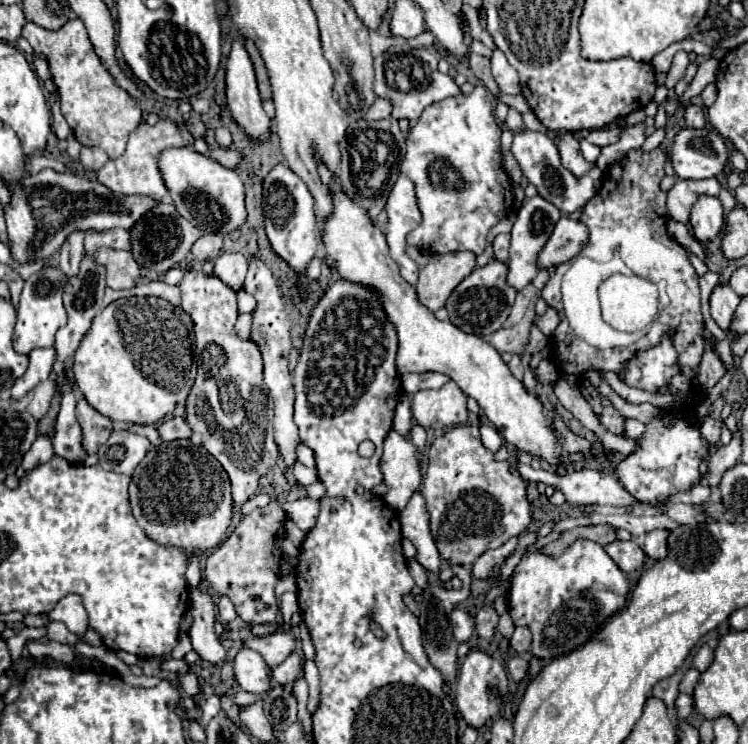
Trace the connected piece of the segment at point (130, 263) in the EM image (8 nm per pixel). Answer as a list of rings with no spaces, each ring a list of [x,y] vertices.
[[[100,247],[96,253],[98,265],[106,267],[106,283],[112,289],[132,289],[140,277],[140,267],[130,251]]]

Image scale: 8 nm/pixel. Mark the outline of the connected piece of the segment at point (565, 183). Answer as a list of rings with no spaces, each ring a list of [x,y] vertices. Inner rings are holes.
[[[536,131],[516,133],[514,141],[512,141],[512,153],[514,153],[516,161],[520,163],[522,173],[528,177],[530,183],[536,185],[538,195],[544,197],[546,201],[550,201],[552,205],[556,205],[562,213],[574,213],[576,209],[580,209],[588,199],[592,199],[598,193],[598,187],[602,187],[600,182],[604,174],[597,166],[594,166],[589,174],[580,179],[574,177],[566,167],[562,167],[556,143],[544,133],[536,133]]]

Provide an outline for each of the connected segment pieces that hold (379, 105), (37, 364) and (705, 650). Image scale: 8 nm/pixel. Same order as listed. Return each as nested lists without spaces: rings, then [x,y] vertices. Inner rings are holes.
[[[376,99],[376,103],[366,113],[366,119],[388,119],[392,115],[392,105],[388,99]]]
[[[54,347],[34,349],[30,353],[30,367],[28,367],[28,371],[12,387],[12,397],[20,399],[30,389],[34,389],[38,383],[48,379],[50,371],[52,371],[52,365],[54,365]]]
[[[702,645],[702,647],[696,651],[696,655],[694,655],[694,659],[692,659],[692,665],[702,673],[702,671],[706,671],[706,669],[710,667],[712,659],[714,659],[714,651],[712,651],[708,645]]]

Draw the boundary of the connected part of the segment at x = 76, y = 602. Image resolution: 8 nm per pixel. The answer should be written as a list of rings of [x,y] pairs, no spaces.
[[[66,595],[66,599],[60,599],[58,605],[48,613],[48,617],[50,621],[64,623],[68,631],[78,637],[84,637],[88,629],[88,615],[78,595]]]

